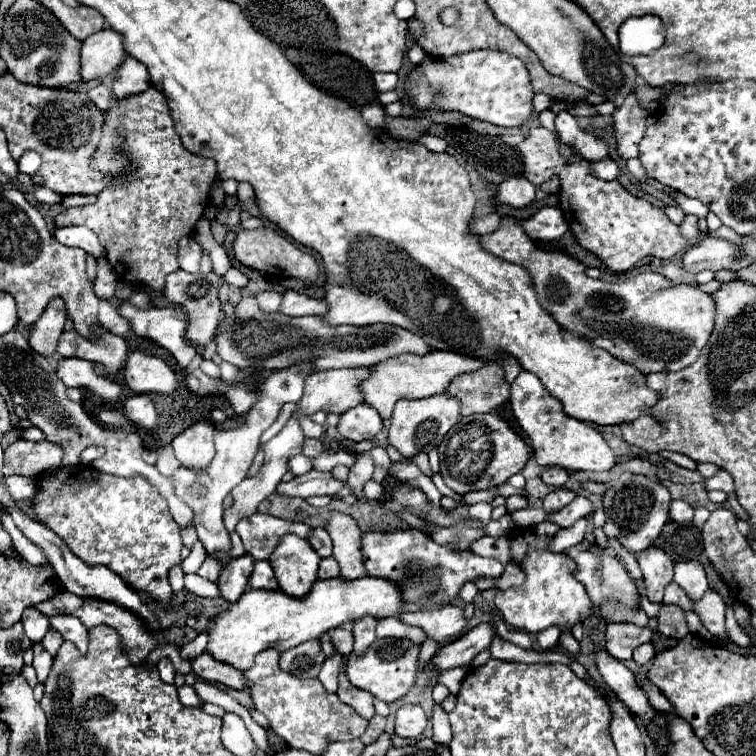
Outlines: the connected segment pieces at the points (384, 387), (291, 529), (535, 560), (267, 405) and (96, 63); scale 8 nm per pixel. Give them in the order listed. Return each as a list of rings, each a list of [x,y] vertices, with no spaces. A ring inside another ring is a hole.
[[[428,351],[426,355],[414,355],[414,353],[404,353],[392,359],[386,359],[378,365],[370,367],[370,377],[360,383],[360,391],[364,397],[364,403],[372,405],[382,419],[390,419],[392,409],[398,399],[408,397],[408,399],[424,399],[432,397],[438,393],[444,393],[444,389],[450,385],[450,381],[460,375],[474,371],[476,367],[484,367],[486,361],[474,359],[474,357],[464,357],[452,351]]]
[[[254,513],[252,517],[236,525],[236,533],[240,535],[248,555],[256,557],[256,561],[268,559],[284,535],[291,533],[306,537],[306,531],[308,527],[302,523],[264,515],[264,513]]]
[[[516,529],[512,533],[512,559],[518,561],[526,571],[526,581],[520,587],[512,587],[508,591],[500,591],[494,599],[496,607],[502,611],[504,621],[526,631],[540,633],[552,625],[562,631],[572,631],[572,627],[580,621],[592,617],[592,601],[584,589],[584,585],[574,577],[572,559],[562,553],[550,553],[546,549],[548,537],[534,535],[532,529]]]
[[[302,363],[302,365],[296,365],[292,369],[282,369],[282,371],[272,373],[264,381],[264,385],[260,387],[260,399],[246,413],[244,425],[234,427],[234,429],[218,429],[216,431],[216,437],[214,437],[214,441],[216,441],[216,457],[214,457],[212,465],[200,475],[192,473],[190,469],[180,467],[170,477],[176,493],[194,509],[196,533],[198,533],[198,539],[202,541],[204,549],[206,549],[206,555],[218,559],[218,563],[222,567],[228,563],[230,549],[232,549],[230,535],[228,535],[228,531],[224,527],[224,521],[222,521],[224,497],[246,477],[246,473],[248,473],[248,469],[252,465],[252,459],[254,459],[254,455],[256,455],[256,451],[260,447],[262,431],[268,429],[276,421],[278,413],[282,411],[282,407],[286,403],[298,403],[300,401],[302,389],[304,389],[304,379],[308,375],[310,375],[310,363]]]
[[[102,29],[82,43],[82,79],[108,77],[126,57],[124,39],[114,29]]]

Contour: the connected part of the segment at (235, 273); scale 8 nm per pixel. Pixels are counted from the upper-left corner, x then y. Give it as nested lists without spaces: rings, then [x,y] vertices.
[[[230,267],[224,277],[226,277],[226,281],[228,281],[230,285],[234,285],[234,287],[246,287],[246,285],[248,285],[248,277],[244,277],[244,273],[238,271],[236,267]]]

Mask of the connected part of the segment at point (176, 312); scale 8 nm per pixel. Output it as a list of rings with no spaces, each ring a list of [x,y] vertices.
[[[128,301],[114,303],[118,313],[132,325],[136,337],[146,337],[164,347],[184,369],[196,355],[196,347],[186,341],[186,313],[180,307],[140,309]]]

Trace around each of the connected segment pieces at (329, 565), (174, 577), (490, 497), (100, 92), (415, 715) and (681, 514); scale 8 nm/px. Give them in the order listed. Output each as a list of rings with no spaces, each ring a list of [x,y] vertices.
[[[326,557],[320,561],[320,569],[318,569],[318,579],[336,579],[340,577],[340,567],[334,561],[334,557]]]
[[[178,565],[170,569],[170,575],[168,575],[168,579],[170,579],[170,585],[172,585],[172,589],[174,589],[176,593],[184,589],[184,573],[182,573],[182,569],[180,569]]]
[[[471,491],[466,495],[462,495],[462,502],[466,505],[472,505],[478,502],[492,503],[498,497],[498,493],[494,491]]]
[[[100,83],[100,85],[96,85],[94,89],[90,89],[88,91],[88,95],[94,99],[94,103],[96,103],[96,107],[98,109],[108,109],[110,107],[110,99],[112,99],[112,91],[110,91],[110,87],[108,85],[104,85],[104,83]]]
[[[402,705],[400,711],[396,713],[396,735],[418,739],[426,729],[426,723],[428,717],[420,705]]]
[[[676,499],[670,503],[670,521],[682,525],[682,523],[690,523],[692,517],[694,517],[694,509],[684,499]]]

